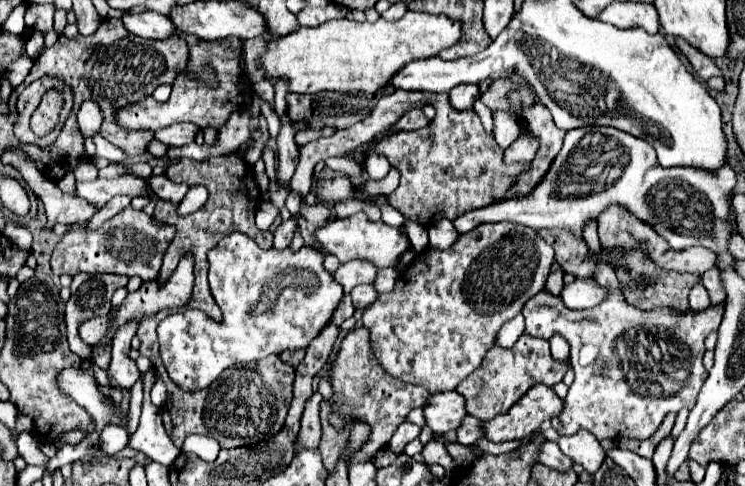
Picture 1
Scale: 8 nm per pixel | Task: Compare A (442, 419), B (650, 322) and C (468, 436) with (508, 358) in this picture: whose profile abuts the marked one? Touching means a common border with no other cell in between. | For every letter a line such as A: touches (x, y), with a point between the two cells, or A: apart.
A: touches (463, 399)
B: touches (536, 336)
C: touches (475, 417)

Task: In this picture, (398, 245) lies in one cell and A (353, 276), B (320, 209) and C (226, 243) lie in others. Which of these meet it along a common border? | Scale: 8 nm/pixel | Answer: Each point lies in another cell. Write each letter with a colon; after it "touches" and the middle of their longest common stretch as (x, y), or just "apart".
A: touches (362, 259)
B: touches (324, 223)
C: touches (320, 248)

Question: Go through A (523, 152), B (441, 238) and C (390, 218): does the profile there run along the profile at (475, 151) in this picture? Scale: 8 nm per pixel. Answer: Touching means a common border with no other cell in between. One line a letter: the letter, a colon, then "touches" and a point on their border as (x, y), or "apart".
A: touches (512, 162)
B: touches (439, 219)
C: touches (397, 210)

